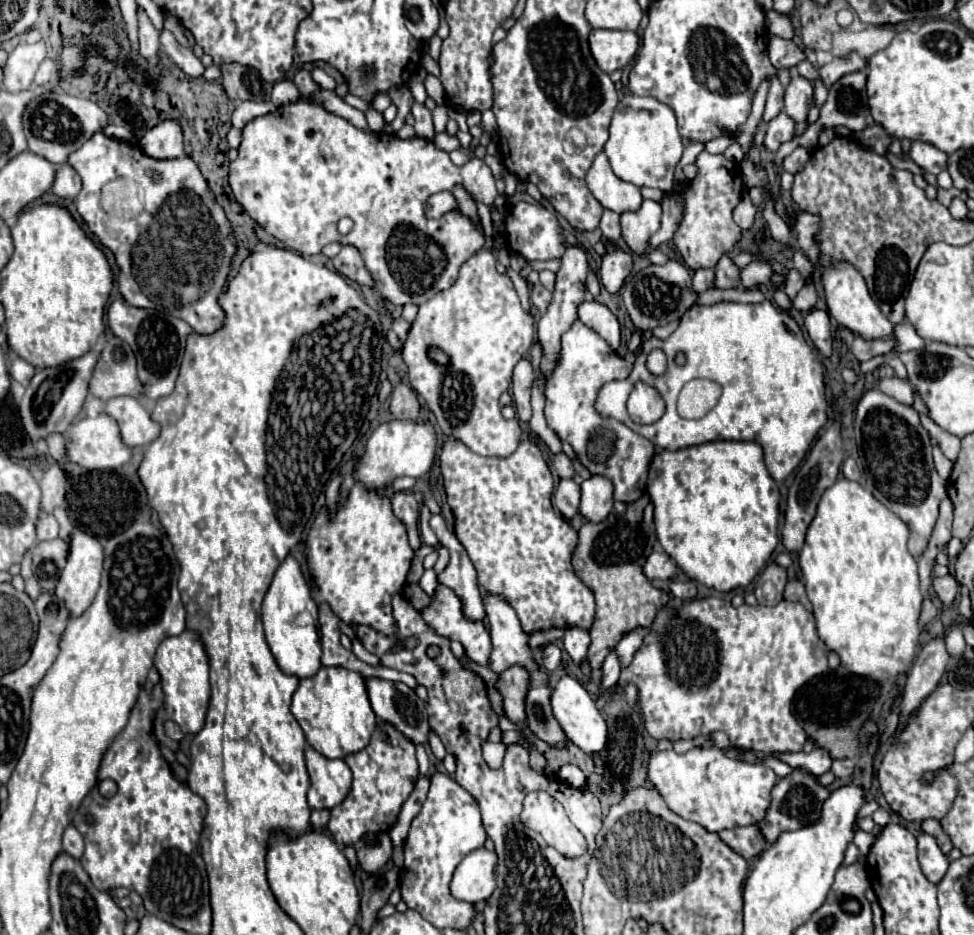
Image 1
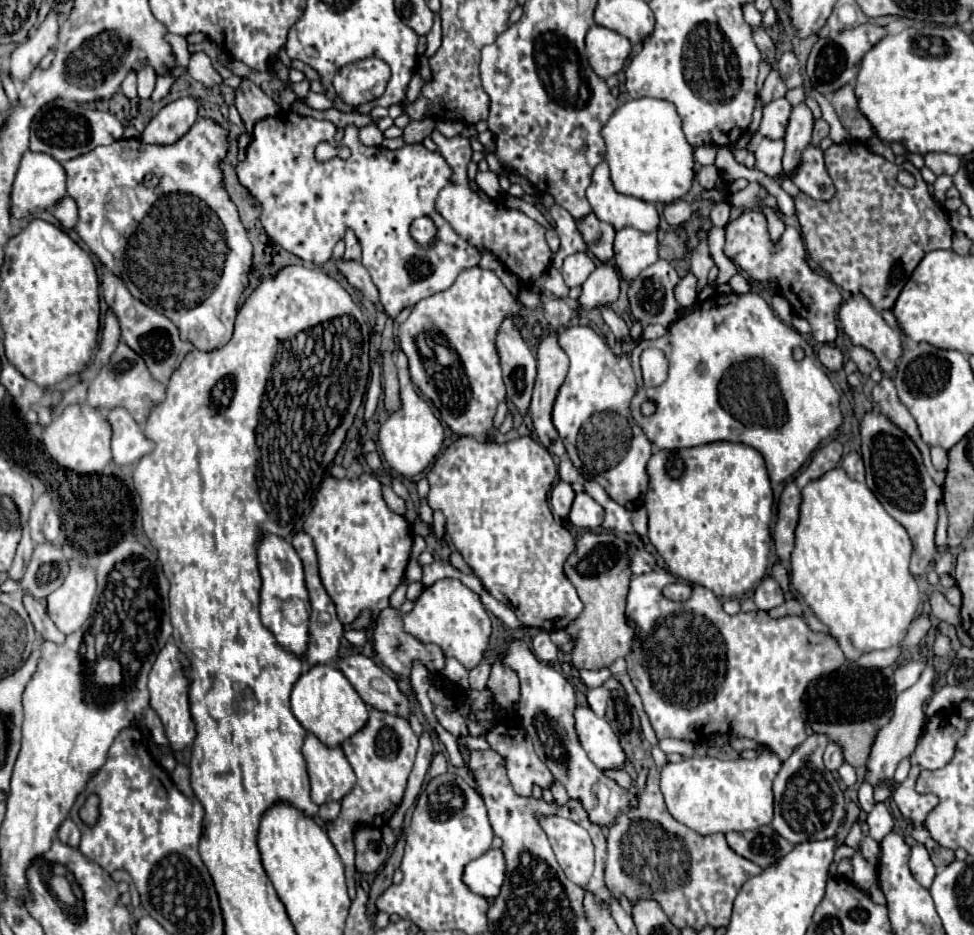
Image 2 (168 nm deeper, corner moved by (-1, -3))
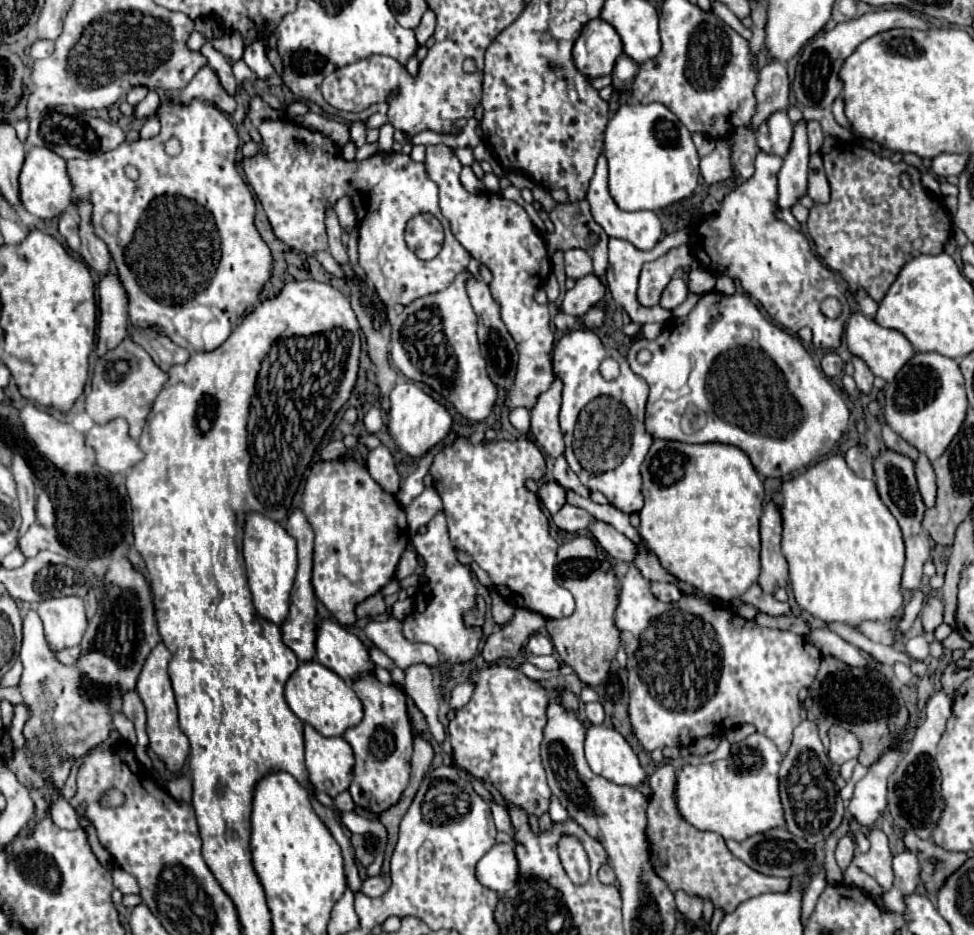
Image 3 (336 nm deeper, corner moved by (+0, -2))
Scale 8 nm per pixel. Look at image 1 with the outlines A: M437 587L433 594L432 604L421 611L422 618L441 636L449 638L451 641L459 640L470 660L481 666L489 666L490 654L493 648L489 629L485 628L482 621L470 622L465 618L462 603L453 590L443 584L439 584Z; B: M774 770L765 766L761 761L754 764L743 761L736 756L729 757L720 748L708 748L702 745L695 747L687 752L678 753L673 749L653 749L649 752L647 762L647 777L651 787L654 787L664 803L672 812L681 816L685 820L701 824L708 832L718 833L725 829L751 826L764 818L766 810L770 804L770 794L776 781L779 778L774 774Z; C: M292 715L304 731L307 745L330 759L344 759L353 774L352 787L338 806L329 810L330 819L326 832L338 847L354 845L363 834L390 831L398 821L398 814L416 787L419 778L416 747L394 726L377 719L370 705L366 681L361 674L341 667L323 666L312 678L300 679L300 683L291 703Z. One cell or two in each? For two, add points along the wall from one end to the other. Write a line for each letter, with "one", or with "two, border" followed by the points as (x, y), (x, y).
A: one
B: one
C: two, border (378, 720), (371, 733), (369, 744), (356, 752), (349, 753), (343, 758)

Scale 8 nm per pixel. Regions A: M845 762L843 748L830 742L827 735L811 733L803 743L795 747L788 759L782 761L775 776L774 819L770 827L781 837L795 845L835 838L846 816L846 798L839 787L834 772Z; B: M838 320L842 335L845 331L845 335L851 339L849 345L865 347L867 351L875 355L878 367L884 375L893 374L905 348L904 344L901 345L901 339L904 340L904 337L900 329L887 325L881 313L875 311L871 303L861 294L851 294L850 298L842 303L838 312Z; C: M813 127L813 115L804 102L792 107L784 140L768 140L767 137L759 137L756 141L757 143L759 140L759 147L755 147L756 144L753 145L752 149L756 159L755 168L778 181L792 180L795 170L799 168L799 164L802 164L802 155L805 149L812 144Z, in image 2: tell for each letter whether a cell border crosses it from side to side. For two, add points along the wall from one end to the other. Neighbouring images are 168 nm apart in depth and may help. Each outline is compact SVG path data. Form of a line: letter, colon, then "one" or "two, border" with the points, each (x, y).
A: two, border (829, 741), (824, 748), (822, 758), (823, 764), (833, 772)
B: one
C: two, border (784, 140), (781, 157), (781, 179)

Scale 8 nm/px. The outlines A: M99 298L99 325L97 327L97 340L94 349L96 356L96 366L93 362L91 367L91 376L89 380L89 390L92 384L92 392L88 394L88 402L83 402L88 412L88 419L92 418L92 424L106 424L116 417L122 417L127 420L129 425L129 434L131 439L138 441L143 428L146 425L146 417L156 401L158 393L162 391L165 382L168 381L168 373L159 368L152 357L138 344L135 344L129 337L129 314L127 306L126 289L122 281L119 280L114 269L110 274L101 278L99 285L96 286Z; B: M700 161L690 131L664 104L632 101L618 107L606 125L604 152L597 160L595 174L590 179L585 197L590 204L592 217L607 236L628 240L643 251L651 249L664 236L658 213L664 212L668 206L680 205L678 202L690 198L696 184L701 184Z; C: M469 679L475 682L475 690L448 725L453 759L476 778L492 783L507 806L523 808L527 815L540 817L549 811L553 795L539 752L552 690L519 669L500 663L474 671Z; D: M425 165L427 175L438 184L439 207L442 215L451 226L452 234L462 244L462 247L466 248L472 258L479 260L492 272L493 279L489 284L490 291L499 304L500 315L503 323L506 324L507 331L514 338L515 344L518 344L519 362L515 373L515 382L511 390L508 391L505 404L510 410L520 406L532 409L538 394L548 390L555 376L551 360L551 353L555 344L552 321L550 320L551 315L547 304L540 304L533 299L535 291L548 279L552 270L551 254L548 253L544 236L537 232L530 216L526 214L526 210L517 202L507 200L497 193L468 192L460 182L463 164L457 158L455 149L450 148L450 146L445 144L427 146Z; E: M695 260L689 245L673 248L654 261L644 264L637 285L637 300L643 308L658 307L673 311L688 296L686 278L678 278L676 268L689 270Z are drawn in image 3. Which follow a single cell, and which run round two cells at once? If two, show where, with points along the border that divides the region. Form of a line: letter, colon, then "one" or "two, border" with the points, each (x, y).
A: two, border (128, 337), (116, 347), (109, 349), (103, 355), (96, 358)
B: two, border (603, 152), (608, 166), (608, 191), (613, 200), (624, 210), (650, 209), (658, 212)
C: one
D: one
E: two, border (676, 275), (661, 292), (660, 304)

